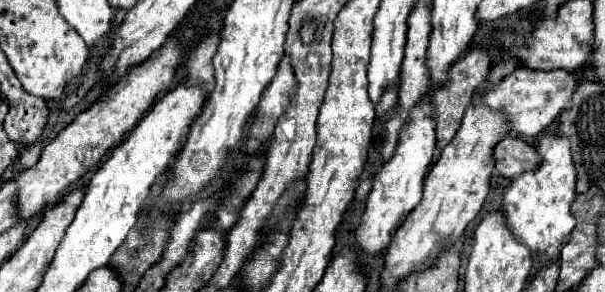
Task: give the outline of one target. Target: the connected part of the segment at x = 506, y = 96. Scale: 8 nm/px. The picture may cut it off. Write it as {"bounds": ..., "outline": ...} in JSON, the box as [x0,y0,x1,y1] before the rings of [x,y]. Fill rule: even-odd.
{"bounds":[483,68,577,136],"outline":[[[517,68],[515,74],[501,80],[493,90],[487,90],[483,94],[483,102],[493,108],[501,110],[511,116],[511,132],[523,134],[523,136],[537,136],[543,132],[563,110],[571,108],[571,94],[577,88],[577,80],[567,70],[529,70],[529,68]]]}

